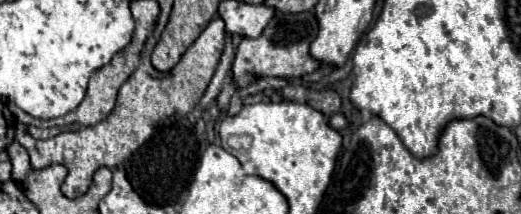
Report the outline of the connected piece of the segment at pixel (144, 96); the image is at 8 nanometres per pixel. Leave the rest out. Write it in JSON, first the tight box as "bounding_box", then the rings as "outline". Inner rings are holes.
{"bounding_box":[16,16,226,198],"outline":[[[216,16],[206,26],[206,30],[198,36],[198,40],[184,52],[180,62],[170,72],[158,72],[152,66],[150,56],[144,52],[140,66],[122,84],[122,88],[118,92],[118,102],[106,120],[98,122],[96,126],[80,128],[76,132],[62,132],[48,140],[34,140],[28,134],[28,126],[18,122],[16,124],[16,142],[28,150],[34,170],[50,166],[50,164],[64,164],[68,168],[68,178],[62,184],[62,192],[68,198],[78,198],[90,188],[92,176],[100,166],[112,168],[112,166],[122,164],[154,134],[154,130],[166,118],[170,118],[174,114],[186,116],[192,110],[192,92],[194,92],[194,106],[200,102],[204,90],[208,88],[208,84],[216,72],[220,54],[224,50],[224,42],[226,42],[224,20]]]}

